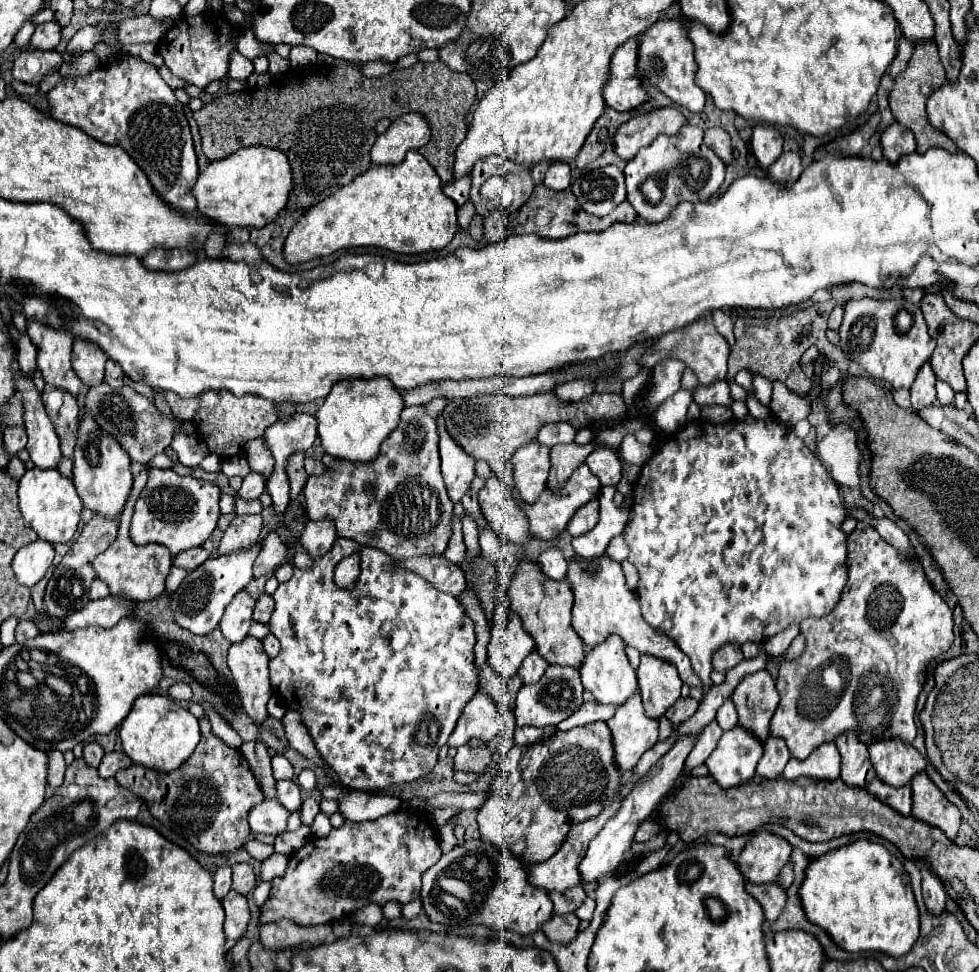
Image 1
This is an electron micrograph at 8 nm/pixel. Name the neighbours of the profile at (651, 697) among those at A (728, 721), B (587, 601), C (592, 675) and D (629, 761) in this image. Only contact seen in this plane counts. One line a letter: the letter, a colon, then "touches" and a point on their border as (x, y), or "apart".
A: apart
B: touches (668, 662)
C: touches (636, 680)
D: touches (644, 708)

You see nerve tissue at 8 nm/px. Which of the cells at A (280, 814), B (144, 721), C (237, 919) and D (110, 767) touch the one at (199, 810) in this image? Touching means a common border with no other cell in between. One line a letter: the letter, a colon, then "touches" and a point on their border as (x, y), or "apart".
A: touches (248, 815)
B: touches (181, 764)
C: apart
D: touches (122, 769)

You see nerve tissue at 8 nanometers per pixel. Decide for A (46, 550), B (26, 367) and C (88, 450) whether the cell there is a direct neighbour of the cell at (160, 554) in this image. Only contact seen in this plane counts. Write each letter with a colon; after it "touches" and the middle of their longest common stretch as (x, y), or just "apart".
A: apart
B: apart
C: touches (128, 496)

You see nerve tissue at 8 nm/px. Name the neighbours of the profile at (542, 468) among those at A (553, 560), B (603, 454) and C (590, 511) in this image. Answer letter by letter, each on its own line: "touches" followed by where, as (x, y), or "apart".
A: apart
B: apart
C: apart

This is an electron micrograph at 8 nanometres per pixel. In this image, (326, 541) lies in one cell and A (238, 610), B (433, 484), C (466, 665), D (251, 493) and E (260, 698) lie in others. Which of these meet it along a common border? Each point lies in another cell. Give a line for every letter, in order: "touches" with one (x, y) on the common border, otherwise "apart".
A: apart
B: touches (326, 519)
C: touches (327, 552)
D: apart
E: apart

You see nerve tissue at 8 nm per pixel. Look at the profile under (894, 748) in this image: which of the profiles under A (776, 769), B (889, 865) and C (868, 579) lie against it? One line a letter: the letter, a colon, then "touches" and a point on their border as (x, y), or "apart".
A: apart
B: apart
C: touches (893, 739)

